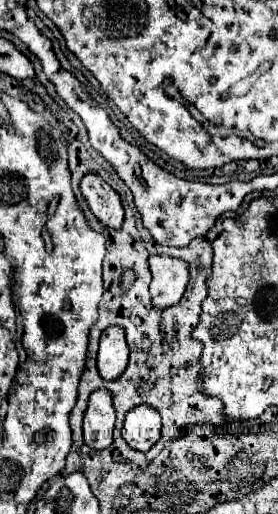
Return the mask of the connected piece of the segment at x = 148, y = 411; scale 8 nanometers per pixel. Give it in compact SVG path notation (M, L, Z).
M140 405L126 413L122 437L132 449L148 451L160 439L160 413L150 405Z

